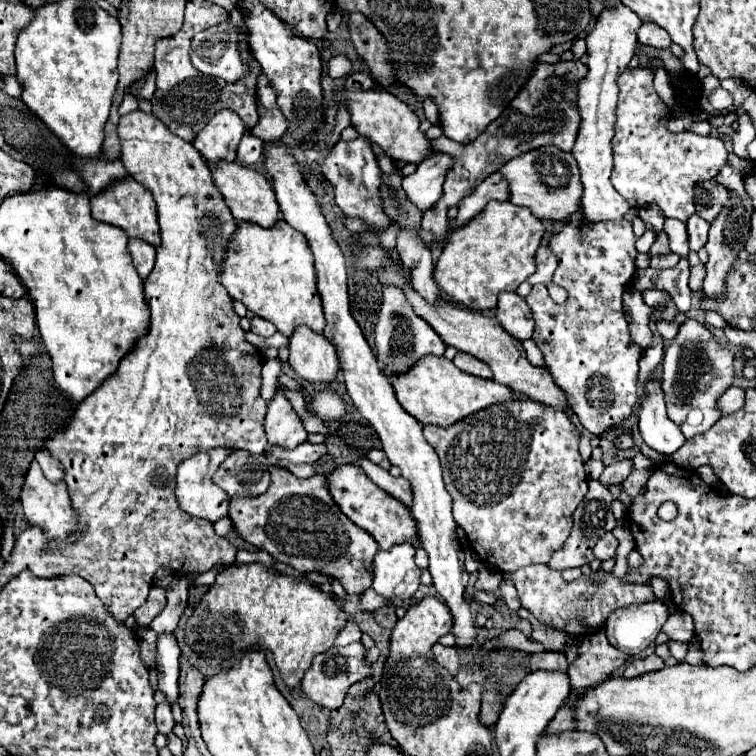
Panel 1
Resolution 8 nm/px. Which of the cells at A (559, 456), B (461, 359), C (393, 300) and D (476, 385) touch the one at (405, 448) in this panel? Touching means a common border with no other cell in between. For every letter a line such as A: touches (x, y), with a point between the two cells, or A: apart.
A: touches (441, 473)
B: apart
C: touches (379, 364)
D: touches (401, 404)

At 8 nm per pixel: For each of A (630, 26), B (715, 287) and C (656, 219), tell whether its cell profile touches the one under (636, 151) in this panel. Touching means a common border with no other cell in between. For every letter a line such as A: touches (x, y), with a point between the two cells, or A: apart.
A: touches (611, 142)
B: touches (719, 170)
C: touches (656, 206)

